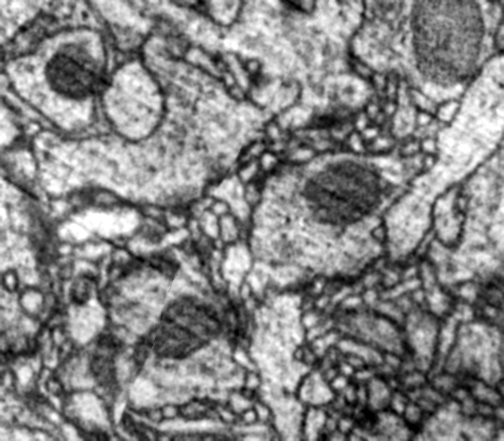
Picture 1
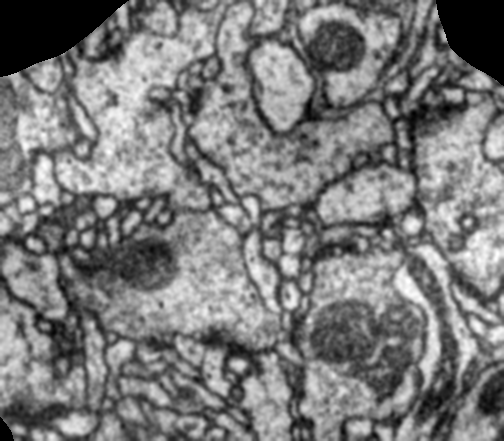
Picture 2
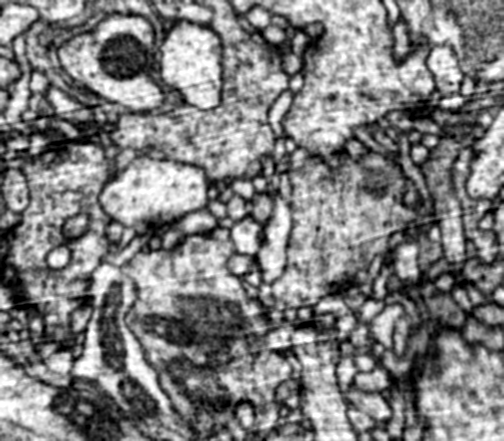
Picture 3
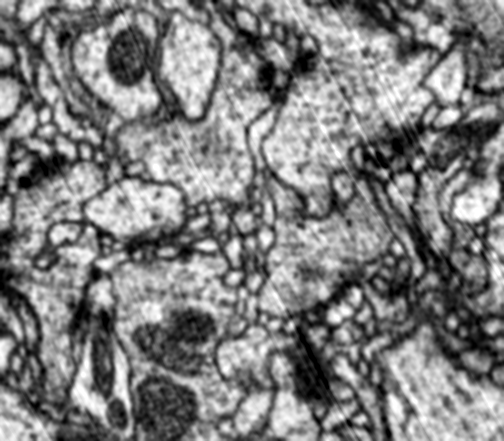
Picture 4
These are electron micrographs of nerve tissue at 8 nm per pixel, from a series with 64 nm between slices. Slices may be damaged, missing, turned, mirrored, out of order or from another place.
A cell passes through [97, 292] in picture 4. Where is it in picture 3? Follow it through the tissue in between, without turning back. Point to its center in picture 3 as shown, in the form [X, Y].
[114, 360]

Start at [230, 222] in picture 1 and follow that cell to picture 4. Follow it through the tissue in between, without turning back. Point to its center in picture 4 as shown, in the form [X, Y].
[246, 221]

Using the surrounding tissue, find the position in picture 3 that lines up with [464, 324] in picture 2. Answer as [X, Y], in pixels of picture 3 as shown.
[88, 345]

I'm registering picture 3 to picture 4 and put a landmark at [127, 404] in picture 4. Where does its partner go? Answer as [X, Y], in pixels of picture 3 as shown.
[149, 383]

